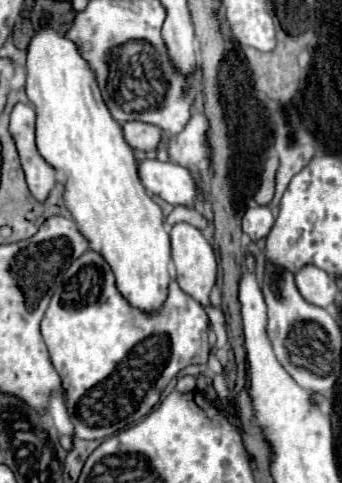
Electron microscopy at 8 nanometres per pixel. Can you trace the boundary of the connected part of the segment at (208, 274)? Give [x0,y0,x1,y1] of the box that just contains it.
[170,224,216,306]

